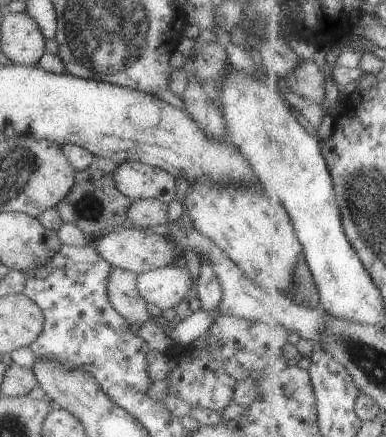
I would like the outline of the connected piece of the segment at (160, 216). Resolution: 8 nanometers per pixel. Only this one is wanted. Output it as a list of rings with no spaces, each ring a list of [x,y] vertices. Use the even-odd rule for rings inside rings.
[[[151,198],[132,201],[127,210],[127,219],[130,227],[150,228],[154,225],[168,223],[167,205]]]

